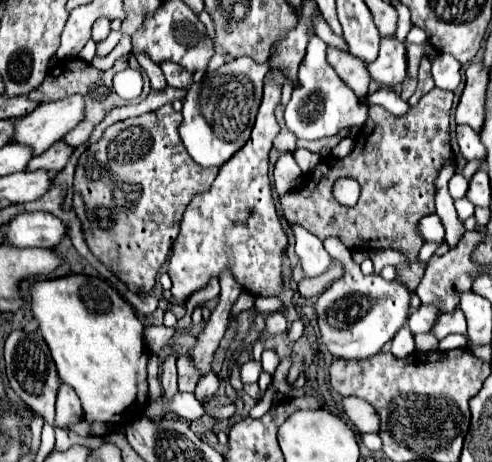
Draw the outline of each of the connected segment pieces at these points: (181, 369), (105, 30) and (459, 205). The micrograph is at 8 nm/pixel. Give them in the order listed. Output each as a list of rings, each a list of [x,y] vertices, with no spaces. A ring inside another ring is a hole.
[[[190,360],[190,362],[178,362],[178,388],[180,392],[194,392],[198,380],[204,376],[204,372]]]
[[[98,18],[92,28],[92,38],[106,38],[110,34],[110,22],[108,18]]]
[[[466,198],[454,200],[454,206],[456,206],[456,212],[458,212],[462,222],[466,222],[466,218],[470,218],[474,214],[474,204],[470,204]]]

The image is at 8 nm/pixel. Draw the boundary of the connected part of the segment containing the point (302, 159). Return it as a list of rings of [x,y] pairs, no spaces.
[[[298,148],[298,150],[294,150],[292,154],[294,154],[298,166],[302,168],[302,172],[308,172],[310,168],[314,168],[314,166],[320,162],[320,156],[318,156],[318,154],[314,154],[314,152],[310,152],[310,150],[304,150],[304,148]]]

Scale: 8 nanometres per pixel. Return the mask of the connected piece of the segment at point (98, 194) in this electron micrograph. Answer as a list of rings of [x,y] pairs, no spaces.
[[[170,106],[160,108],[160,124],[156,112],[142,114],[138,118],[128,118],[106,128],[96,144],[86,150],[86,160],[78,160],[74,174],[74,212],[82,220],[82,232],[90,252],[112,270],[112,274],[136,294],[146,294],[154,288],[160,266],[164,264],[172,242],[180,232],[180,222],[186,206],[198,192],[206,192],[218,168],[202,168],[190,160],[182,138],[178,136],[178,124],[182,116]]]

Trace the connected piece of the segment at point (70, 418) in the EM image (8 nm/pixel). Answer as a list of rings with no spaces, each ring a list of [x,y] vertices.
[[[60,384],[58,396],[56,396],[56,426],[64,428],[66,424],[80,422],[82,420],[82,406],[80,400],[68,384]]]

